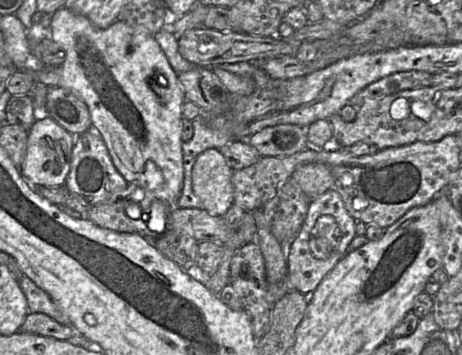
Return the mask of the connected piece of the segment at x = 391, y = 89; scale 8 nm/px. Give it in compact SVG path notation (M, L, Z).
M423 71L398 72L386 76L358 92L351 100L356 108L366 101L382 99L404 90L431 86L432 75Z

